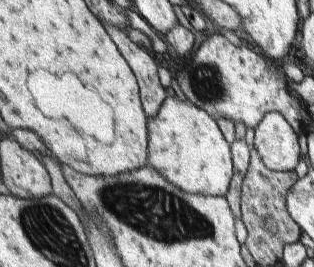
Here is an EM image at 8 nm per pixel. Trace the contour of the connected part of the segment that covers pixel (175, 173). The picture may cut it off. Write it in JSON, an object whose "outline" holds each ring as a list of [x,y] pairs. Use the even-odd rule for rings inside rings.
{"outline":[[[177,96],[164,99],[158,114],[150,118],[149,157],[145,166],[155,168],[166,180],[187,193],[204,196],[223,196],[228,193],[233,174],[232,148],[227,143],[213,116],[189,100],[181,101]]]}

